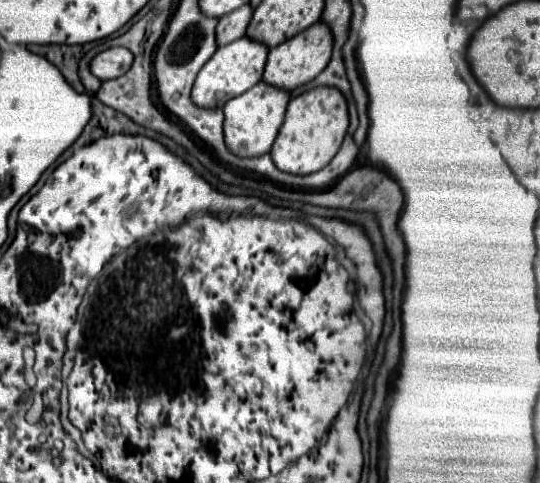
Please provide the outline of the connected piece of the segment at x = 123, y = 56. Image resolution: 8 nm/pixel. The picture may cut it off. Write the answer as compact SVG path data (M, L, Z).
M109 48L91 60L89 70L93 76L105 82L123 76L131 68L131 64L133 64L133 54L127 48Z

